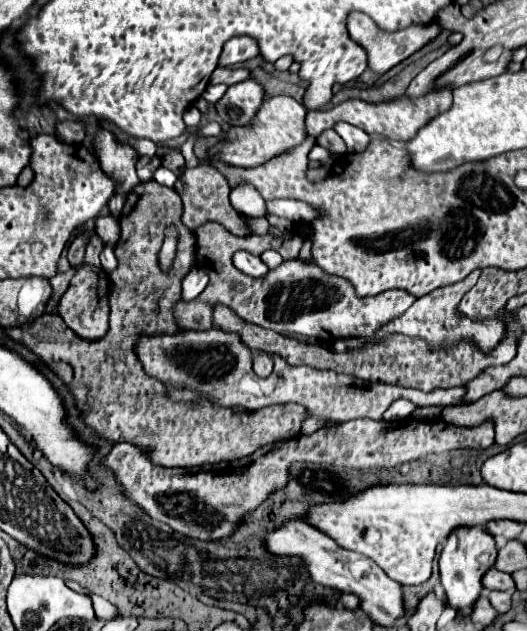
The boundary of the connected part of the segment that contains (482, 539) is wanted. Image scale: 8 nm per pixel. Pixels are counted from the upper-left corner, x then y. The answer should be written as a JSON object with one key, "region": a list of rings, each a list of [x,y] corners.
{"region":[[[454,528],[448,534],[448,540],[444,542],[442,554],[440,554],[440,582],[446,590],[446,600],[452,608],[470,608],[474,600],[484,590],[480,584],[480,578],[488,568],[494,566],[496,560],[496,544],[492,534],[488,534],[486,528]]]}

